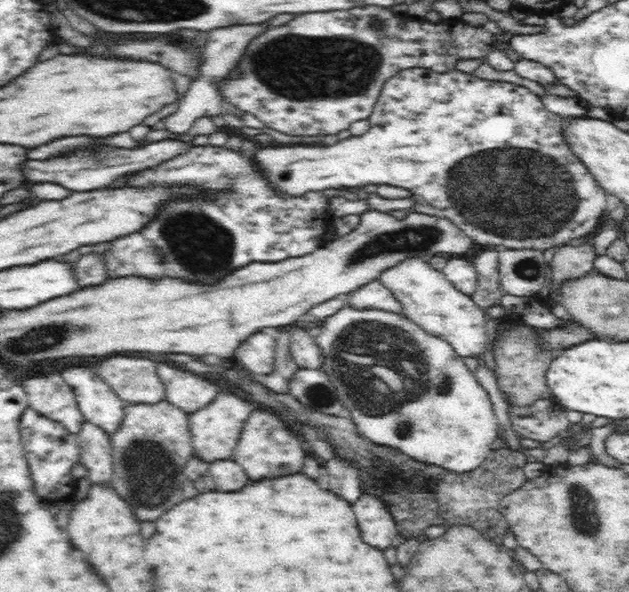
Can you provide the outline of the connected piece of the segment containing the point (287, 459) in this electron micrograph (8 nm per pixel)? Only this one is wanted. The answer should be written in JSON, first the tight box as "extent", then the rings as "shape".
{"extent":[232,410,306,481],"shape":[[[253,410],[233,448],[232,459],[241,465],[251,481],[259,481],[269,476],[287,476],[301,472],[306,453],[305,444],[297,431],[291,429],[279,416],[265,410]]]}

